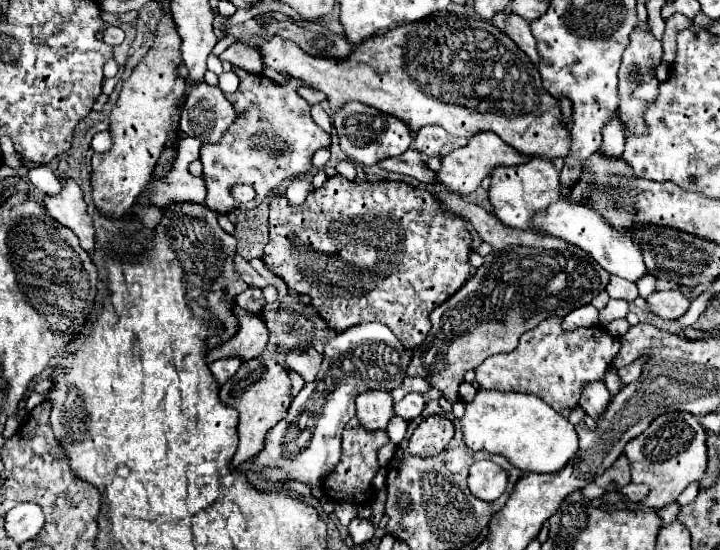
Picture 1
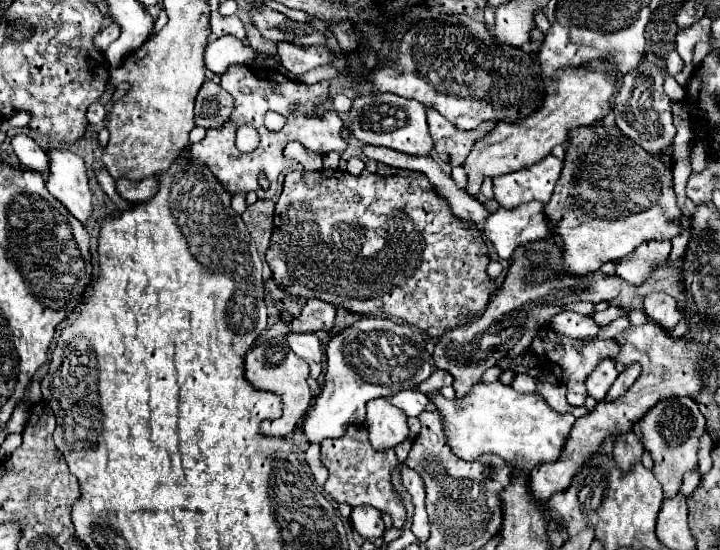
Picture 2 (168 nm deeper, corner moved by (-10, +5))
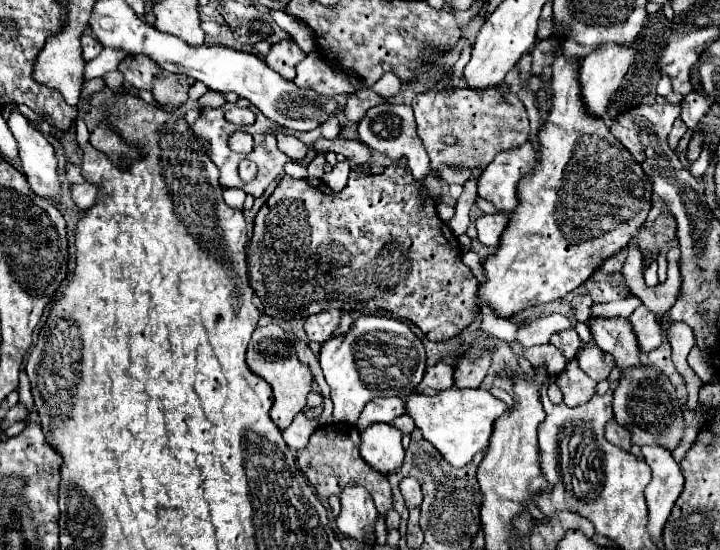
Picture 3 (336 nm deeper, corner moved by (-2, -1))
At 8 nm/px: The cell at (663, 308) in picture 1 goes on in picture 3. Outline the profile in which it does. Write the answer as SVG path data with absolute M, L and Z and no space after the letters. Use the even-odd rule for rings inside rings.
M646 306L636 308L628 316L628 320L634 328L634 334L638 336L638 348L642 348L642 354L648 354L648 352L656 350L662 344L660 324L658 324L656 316Z

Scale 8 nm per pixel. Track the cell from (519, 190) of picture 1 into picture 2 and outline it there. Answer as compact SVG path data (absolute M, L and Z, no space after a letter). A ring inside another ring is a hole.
M548 154L530 168L496 176L494 178L494 198L502 208L514 208L532 200L548 202L552 190L560 178L562 162Z

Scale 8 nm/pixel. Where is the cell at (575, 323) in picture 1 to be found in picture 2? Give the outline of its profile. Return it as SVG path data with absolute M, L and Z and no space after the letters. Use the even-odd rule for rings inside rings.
M566 310L562 314L556 314L550 322L550 326L566 336L572 338L596 338L600 326L590 314L578 314L572 310Z

